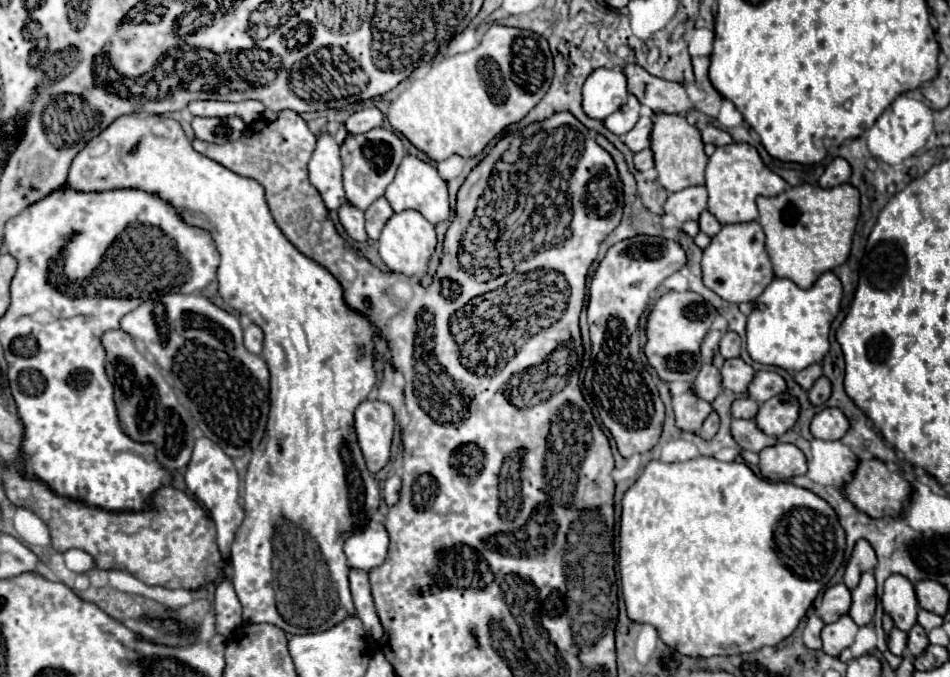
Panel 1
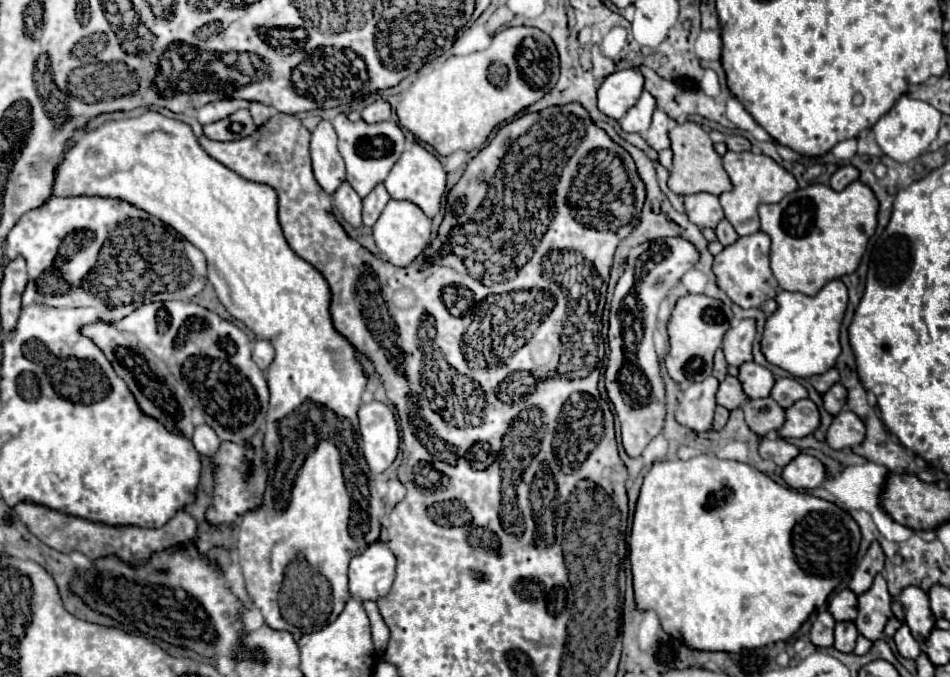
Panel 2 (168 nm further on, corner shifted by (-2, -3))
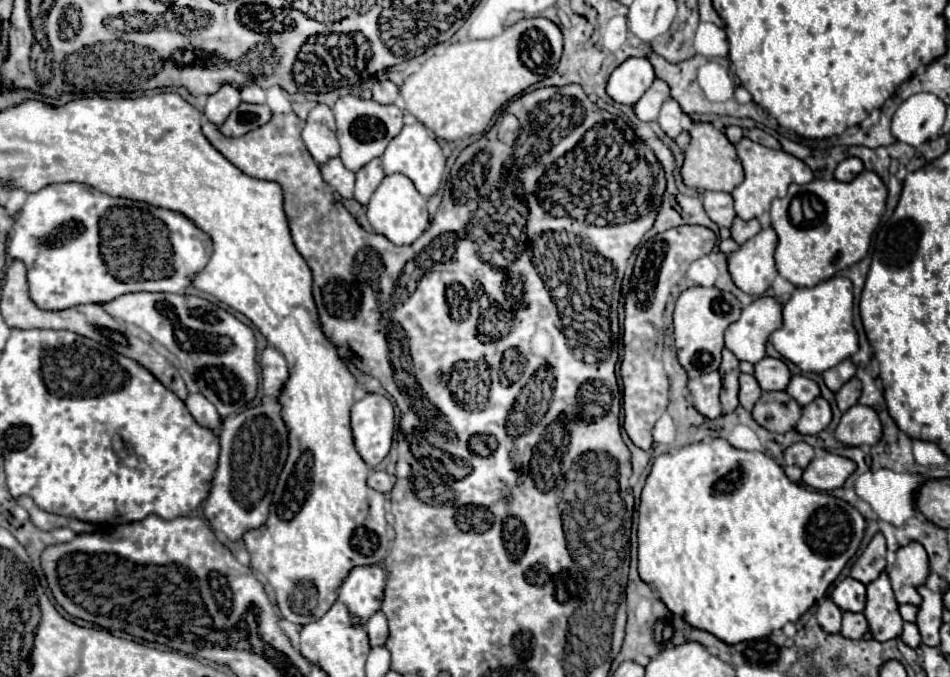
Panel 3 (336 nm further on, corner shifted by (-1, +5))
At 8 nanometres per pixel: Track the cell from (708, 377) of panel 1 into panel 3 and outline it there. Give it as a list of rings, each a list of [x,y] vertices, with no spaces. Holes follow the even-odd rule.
[[[741,374],[739,378],[739,404],[745,408],[745,410],[751,410],[755,400],[761,396],[761,388],[757,386],[755,378],[751,374]]]

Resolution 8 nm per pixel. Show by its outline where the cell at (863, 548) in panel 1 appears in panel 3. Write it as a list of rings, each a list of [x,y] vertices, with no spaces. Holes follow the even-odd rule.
[[[877,532],[873,536],[873,540],[869,542],[869,546],[865,548],[865,552],[857,558],[857,562],[851,568],[851,578],[859,580],[861,584],[869,584],[873,582],[883,570],[885,570],[885,538],[881,532]]]

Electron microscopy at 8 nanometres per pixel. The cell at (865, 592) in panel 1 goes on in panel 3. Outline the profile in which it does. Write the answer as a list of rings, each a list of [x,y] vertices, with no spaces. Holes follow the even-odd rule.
[[[883,572],[877,580],[867,584],[867,606],[863,610],[875,640],[885,642],[901,634],[903,620],[897,608],[899,604],[889,586],[889,576],[887,572]]]

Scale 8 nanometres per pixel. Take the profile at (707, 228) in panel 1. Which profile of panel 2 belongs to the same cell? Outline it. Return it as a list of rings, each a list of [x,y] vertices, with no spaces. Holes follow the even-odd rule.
[[[722,220],[718,226],[716,226],[716,234],[718,234],[718,240],[724,244],[724,246],[730,246],[734,244],[740,236],[736,234],[734,226],[728,222],[728,220]]]

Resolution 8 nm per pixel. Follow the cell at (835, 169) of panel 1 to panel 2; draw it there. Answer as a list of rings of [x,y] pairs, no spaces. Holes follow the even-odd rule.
[[[840,166],[834,174],[832,174],[832,178],[830,178],[830,188],[834,188],[834,190],[844,190],[850,182],[854,182],[854,180],[858,180],[858,176],[860,176],[860,172],[854,168],[854,166]]]

